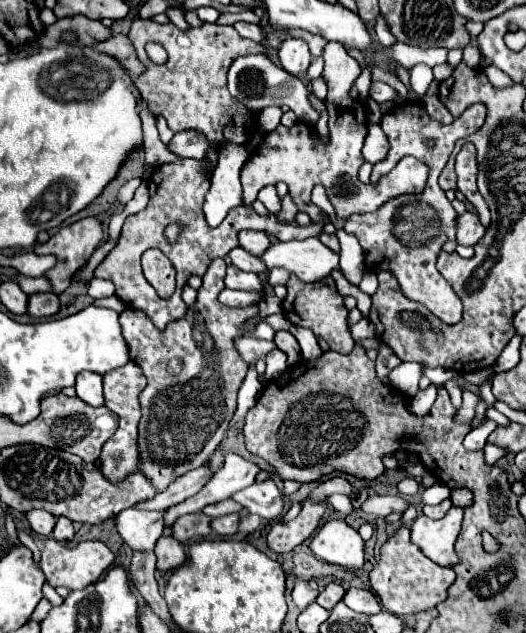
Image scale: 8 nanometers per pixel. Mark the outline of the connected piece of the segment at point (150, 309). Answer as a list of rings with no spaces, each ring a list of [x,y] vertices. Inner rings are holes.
[[[180,159],[176,163],[156,167],[152,177],[148,179],[148,189],[150,189],[148,207],[140,213],[126,217],[122,235],[120,235],[116,247],[106,255],[106,259],[98,265],[98,271],[96,271],[96,277],[108,279],[116,285],[116,297],[120,297],[124,301],[124,305],[144,311],[160,331],[164,331],[168,323],[182,319],[186,315],[188,307],[182,301],[182,289],[184,289],[186,281],[192,275],[202,277],[206,273],[208,265],[212,263],[212,259],[226,257],[230,249],[238,247],[236,233],[240,229],[262,231],[278,241],[308,239],[308,237],[320,235],[320,231],[322,231],[320,223],[312,223],[308,227],[300,227],[300,225],[292,225],[292,223],[278,223],[276,215],[260,217],[252,207],[246,207],[246,205],[230,209],[226,219],[216,229],[210,227],[206,223],[206,217],[202,215],[202,203],[204,203],[206,191],[210,189],[210,179],[212,179],[212,173],[208,173],[208,171],[212,171],[208,159]],[[176,221],[180,221],[184,225],[184,231],[180,235],[180,241],[168,243],[164,239],[162,231],[168,223],[176,223]],[[150,247],[158,247],[172,261],[172,265],[176,269],[176,293],[170,299],[160,299],[156,289],[146,281],[146,277],[142,273],[140,257]]]

